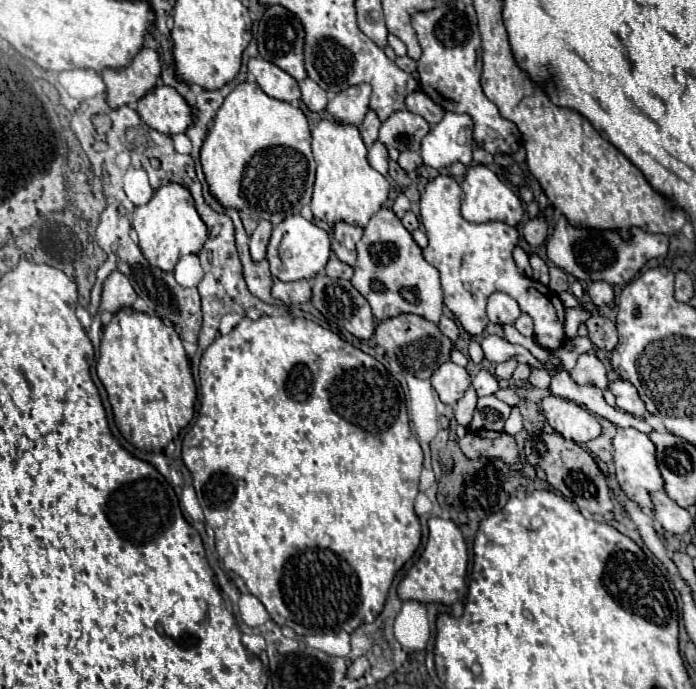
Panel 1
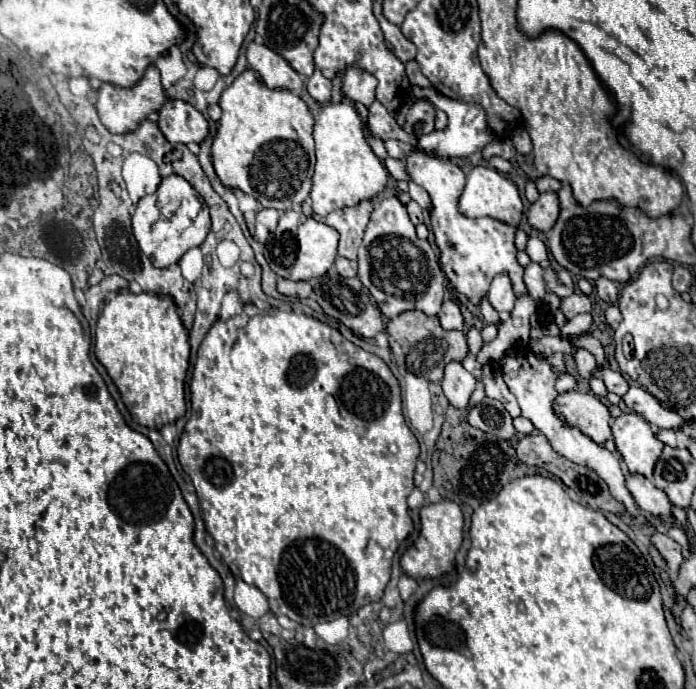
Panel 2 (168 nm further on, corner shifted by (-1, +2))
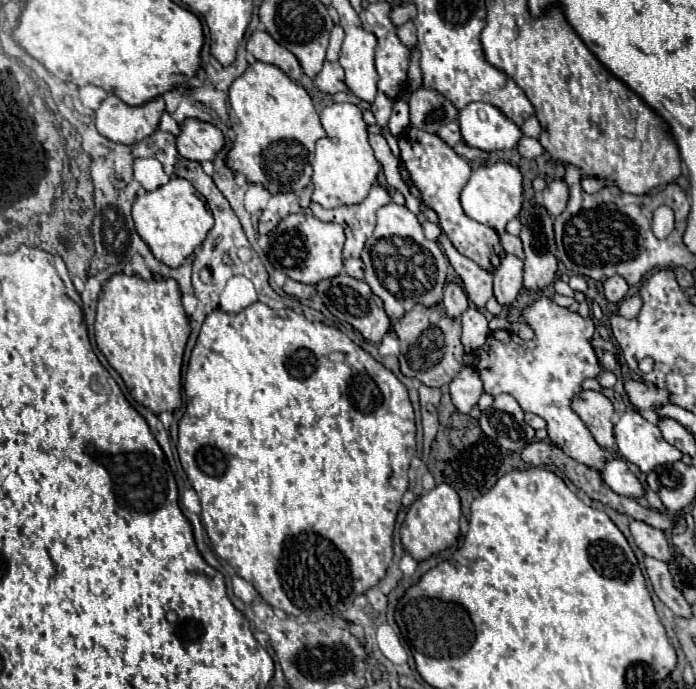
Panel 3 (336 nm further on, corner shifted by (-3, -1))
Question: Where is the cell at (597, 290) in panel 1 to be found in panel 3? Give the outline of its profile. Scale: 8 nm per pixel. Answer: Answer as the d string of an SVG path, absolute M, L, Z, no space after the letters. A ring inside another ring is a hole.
M615 275L615 277L611 277L611 279L607 279L607 281L603 283L605 299L611 301L611 303L619 303L619 301L627 295L627 291L629 291L629 285L627 285L625 279L619 277L619 275Z

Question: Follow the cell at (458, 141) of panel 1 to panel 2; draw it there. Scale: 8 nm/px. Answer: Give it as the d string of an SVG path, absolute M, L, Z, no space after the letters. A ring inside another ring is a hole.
M413 86L411 90L411 97L420 99L425 98L429 100L435 108L441 108L449 122L447 122L447 128L445 130L435 130L423 138L419 138L419 148L429 152L429 154L437 154L437 156L445 156L445 158L453 158L453 156L459 156L459 158L465 158L465 156L471 156L473 152L477 150L483 150L489 142L495 140L495 134L491 132L489 124L487 124L487 114L485 110L479 106L479 104L467 104L467 102L459 102L459 100L453 100L453 98L447 98L443 94L439 94L435 88L419 88L419 86Z

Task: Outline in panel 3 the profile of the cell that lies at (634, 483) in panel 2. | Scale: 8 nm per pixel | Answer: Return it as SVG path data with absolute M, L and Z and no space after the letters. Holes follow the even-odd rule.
M609 459L605 469L601 471L601 479L619 495L625 495L631 499L645 497L643 483L629 471L623 459Z

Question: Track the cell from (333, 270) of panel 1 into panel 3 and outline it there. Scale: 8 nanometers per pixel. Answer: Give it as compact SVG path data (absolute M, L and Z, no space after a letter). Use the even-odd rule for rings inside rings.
M345 259L345 271L347 275L355 279L363 279L363 261L361 259Z

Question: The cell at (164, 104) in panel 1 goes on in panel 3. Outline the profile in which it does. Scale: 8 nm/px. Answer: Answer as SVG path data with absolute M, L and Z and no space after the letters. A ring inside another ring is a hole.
M185 119L179 131L175 137L177 151L191 161L213 161L225 143L223 133L215 125L199 119Z

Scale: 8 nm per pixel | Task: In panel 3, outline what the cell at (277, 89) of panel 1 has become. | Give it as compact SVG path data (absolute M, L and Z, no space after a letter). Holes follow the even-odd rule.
M255 31L249 39L247 39L247 51L263 63L271 63L277 65L281 71L285 71L285 75L289 75L293 81L299 81L303 75L303 69L297 61L297 57L287 51L285 47L281 47L277 41L273 41L273 37L267 31Z

